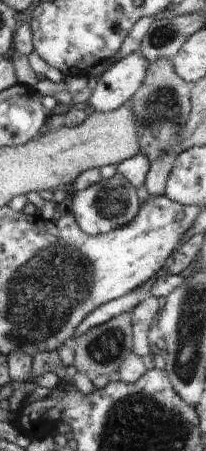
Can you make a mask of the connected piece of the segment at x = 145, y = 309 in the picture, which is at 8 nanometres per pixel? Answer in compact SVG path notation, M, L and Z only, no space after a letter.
M149 296L137 304L130 313L132 352L139 357L153 355L155 349L149 347L147 331L153 319L157 317L159 301L155 296Z

